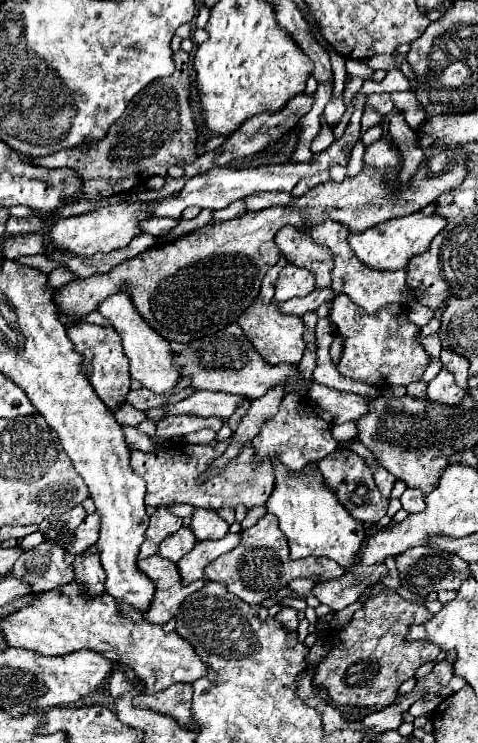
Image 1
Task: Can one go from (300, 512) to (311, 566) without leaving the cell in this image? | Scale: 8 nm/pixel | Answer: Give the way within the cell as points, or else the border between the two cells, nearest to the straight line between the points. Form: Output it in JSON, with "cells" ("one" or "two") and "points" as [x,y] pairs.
{"cells":"two","points":[[268,513],[278,518],[281,532],[287,537],[290,557],[292,559],[304,559],[310,556],[327,557],[346,569]]}

